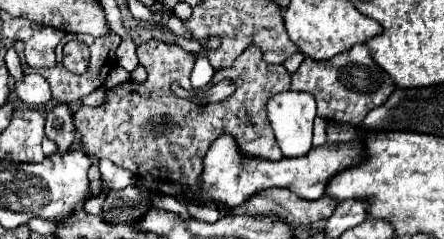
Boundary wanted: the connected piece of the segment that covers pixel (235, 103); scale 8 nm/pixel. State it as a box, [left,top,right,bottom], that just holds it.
[74,39,290,191]

